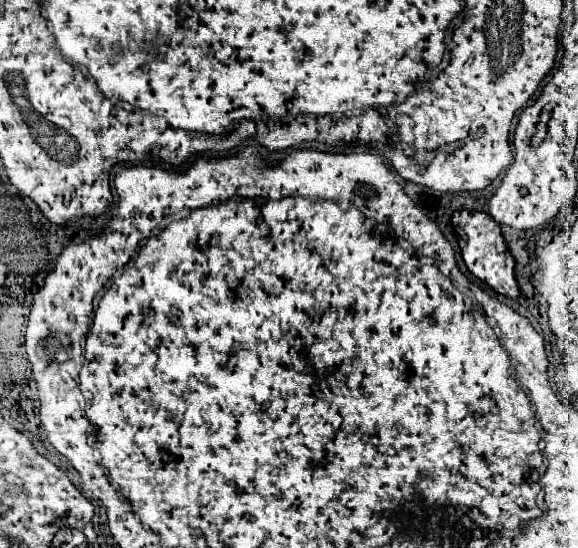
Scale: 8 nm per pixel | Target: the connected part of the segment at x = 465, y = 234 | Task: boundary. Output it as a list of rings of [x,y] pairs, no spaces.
[[[458,209],[452,215],[452,225],[462,249],[462,257],[466,267],[482,281],[486,281],[494,291],[516,299],[520,295],[516,277],[514,277],[514,257],[500,233],[500,225],[484,211],[470,211],[470,209]]]

